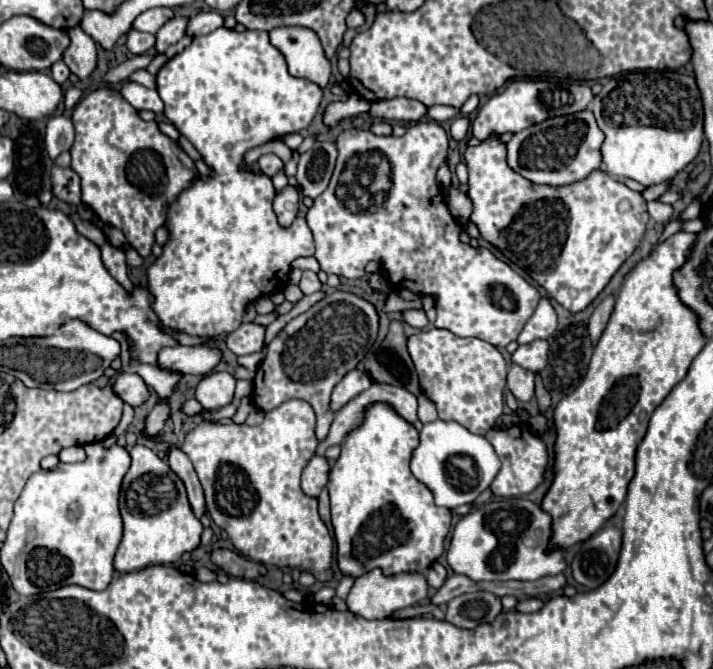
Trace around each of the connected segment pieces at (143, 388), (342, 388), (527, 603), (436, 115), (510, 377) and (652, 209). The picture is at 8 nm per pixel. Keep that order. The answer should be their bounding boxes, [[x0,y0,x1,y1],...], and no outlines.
[[113,374,149,406],[331,370,371,412],[517,598,543,612],[427,106,459,122],[507,364,535,402],[647,200,673,223]]

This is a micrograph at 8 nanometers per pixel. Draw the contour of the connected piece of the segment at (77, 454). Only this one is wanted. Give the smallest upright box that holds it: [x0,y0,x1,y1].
[57,446,85,462]

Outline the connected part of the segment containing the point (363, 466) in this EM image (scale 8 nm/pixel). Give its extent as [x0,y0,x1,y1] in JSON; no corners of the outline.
[327,402,451,578]

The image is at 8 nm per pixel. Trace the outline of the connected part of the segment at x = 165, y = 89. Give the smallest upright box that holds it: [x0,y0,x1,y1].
[147,28,322,342]

